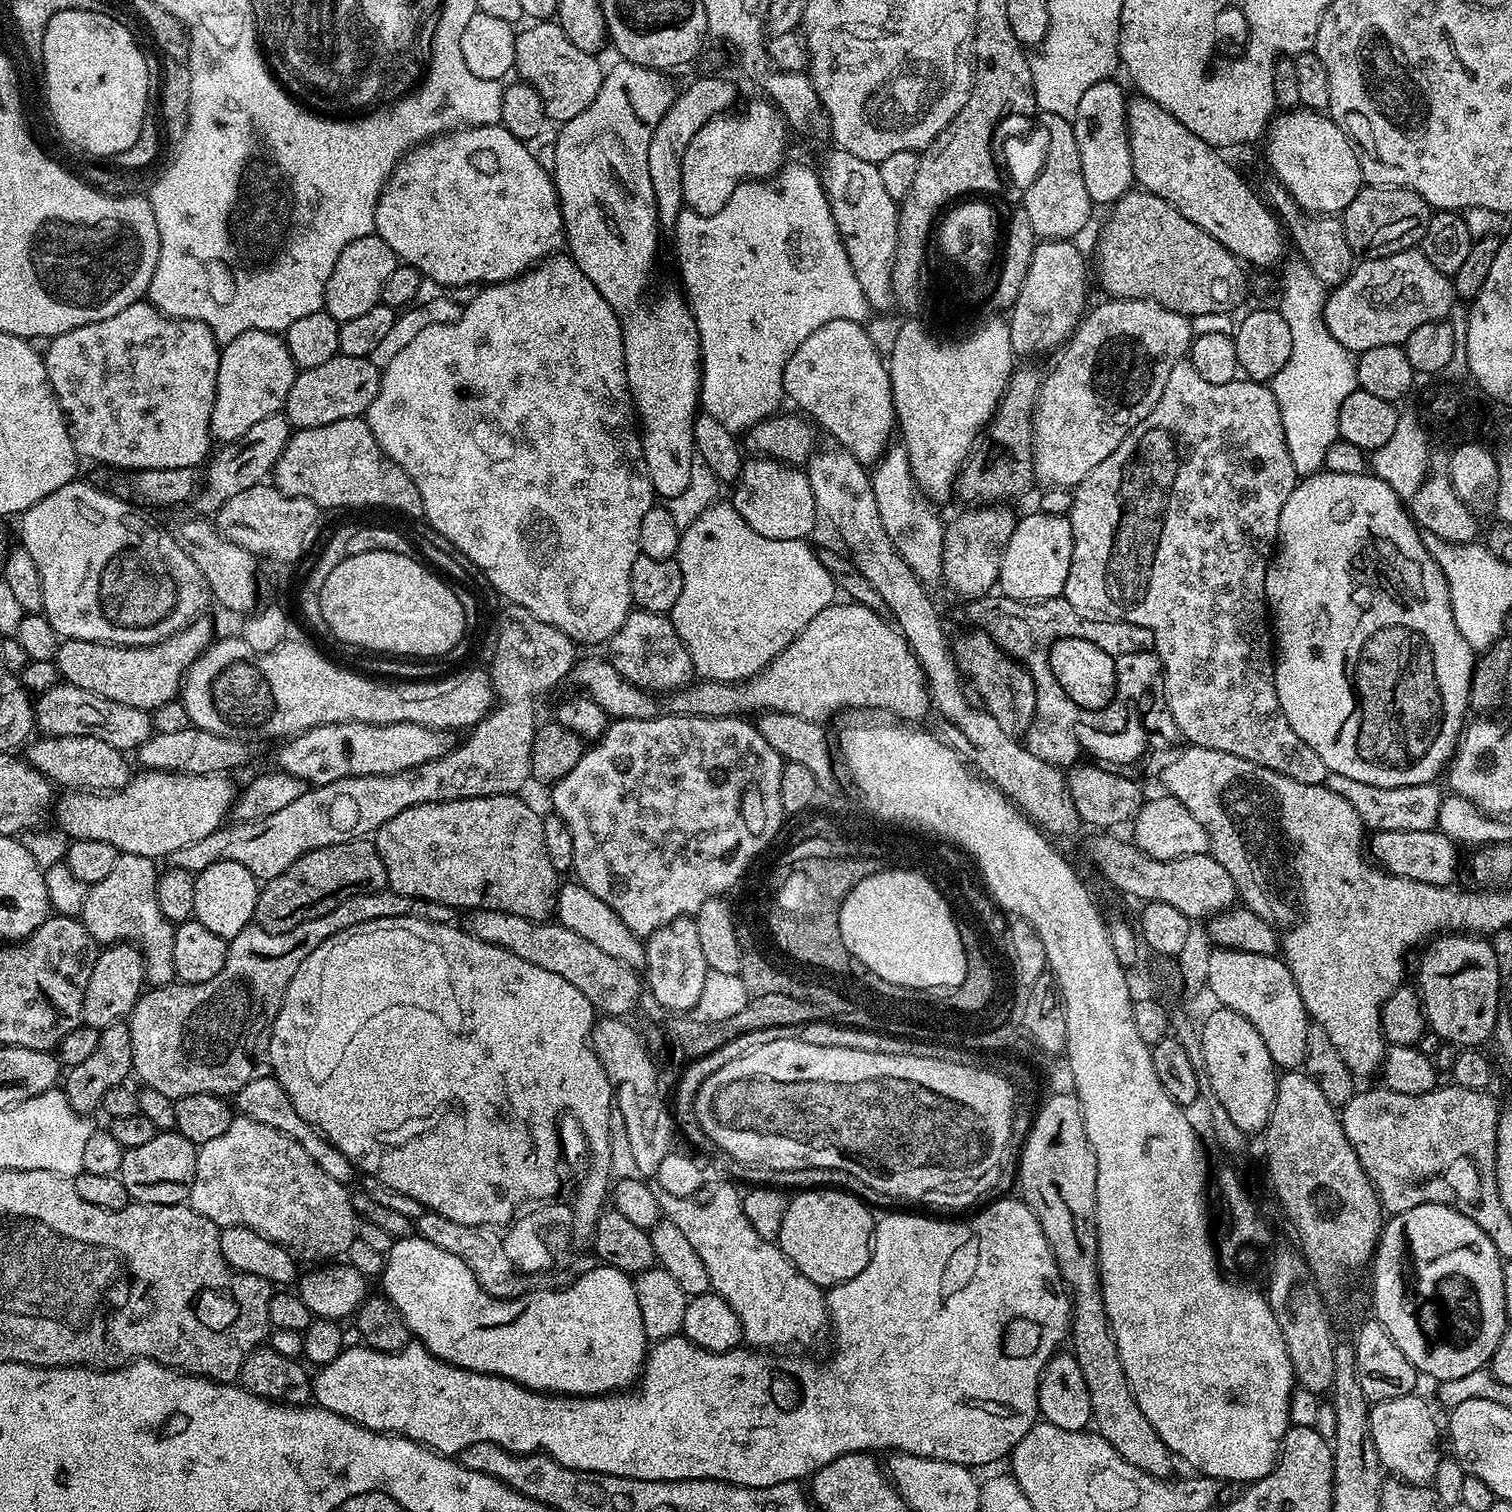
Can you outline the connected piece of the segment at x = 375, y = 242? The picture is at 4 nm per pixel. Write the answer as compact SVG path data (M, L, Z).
M373 234L350 242L350 246L346 246L346 250L342 250L338 256L338 262L334 264L334 270L326 282L323 311L341 322L358 318L358 314L366 314L366 310L380 303L382 286L386 286L386 278L394 274L397 266L394 250L386 246L381 236Z

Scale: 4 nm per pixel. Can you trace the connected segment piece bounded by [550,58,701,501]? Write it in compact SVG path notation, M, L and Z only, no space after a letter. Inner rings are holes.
M623 58L617 59L617 64L605 71L604 81L590 106L582 110L574 118L563 121L559 125L560 133L556 136L556 149L552 152L551 171L554 173L556 182L556 193L560 199L560 209L564 219L564 233L566 235L567 255L576 263L578 270L594 282L598 294L610 302L610 306L616 312L620 320L620 327L624 330L624 361L626 362L626 378L628 379L628 389L632 395L632 402L636 406L639 427L642 429L642 439L644 441L644 457L646 458L646 470L650 474L652 491L657 497L664 496L665 501L675 498L686 490L690 482L690 462L697 456L696 439L694 438L694 422L698 415L698 405L700 404L700 378L701 378L701 357L699 344L699 331L696 329L695 318L689 308L688 302L683 295L660 296L651 304L644 300L644 291L648 288L648 279L652 276L652 267L656 264L656 251L660 248L660 235L662 229L658 222L658 210L656 209L656 199L654 198L654 186L650 183L650 170L648 169L648 159L650 158L650 138L654 138L654 130L658 122L670 110L670 106L675 102L678 95L678 88L675 88L667 80L663 71L655 68L643 68L641 64L632 64Z

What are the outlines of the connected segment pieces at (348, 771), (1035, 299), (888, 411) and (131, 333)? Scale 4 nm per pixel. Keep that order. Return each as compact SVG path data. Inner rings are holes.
M338 722L337 724L323 724L314 726L310 730L285 739L276 752L275 767L286 774L294 774L294 778L303 780L305 785L329 784L338 782L342 778L355 776L385 776L398 774L402 770L410 770L414 766L422 766L422 762L434 762L434 758L442 758L454 746L453 733L438 728L427 728L410 722L398 724L367 724L366 722Z
M1040 240L1034 250L1034 258L1030 258L1030 270L1026 270L1026 282L1022 282L1022 290L1018 290L1018 298L1012 303L1010 315L1007 317L1010 330L1012 351L1017 357L1040 356L1043 352L1055 353L1057 349L1068 343L1076 327L1085 315L1084 303L1088 300L1088 284L1084 279L1090 272L1084 269L1084 256L1080 248L1072 240Z
M835 320L826 322L826 326L814 330L814 334L810 334L810 338L806 338L806 342L802 342L802 346L798 346L798 350L794 350L793 356L786 362L784 394L790 400L792 398L793 402L801 408L797 409L805 417L811 418L821 429L824 427L836 439L833 441L839 447L854 454L854 458L858 458L860 464L872 466L890 447L892 432L894 436L898 425L896 407L892 401L888 365L882 352L880 356L879 350L876 349L875 342L868 337L866 329L864 324Z
M141 298L126 310L110 314L110 318L51 337L47 344L48 349L42 352L46 374L68 422L77 457L124 468L120 470L194 468L209 459L208 447L214 444L212 411L222 347L210 326L165 316Z

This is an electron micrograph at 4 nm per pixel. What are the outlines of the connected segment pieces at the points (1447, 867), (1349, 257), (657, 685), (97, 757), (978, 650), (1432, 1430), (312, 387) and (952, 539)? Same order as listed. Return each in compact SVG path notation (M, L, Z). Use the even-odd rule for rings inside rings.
M1436 828L1430 830L1386 830L1373 831L1366 844L1369 857L1384 871L1410 878L1427 884L1451 885L1456 876L1456 850L1458 844L1455 840L1446 838Z
M1272 178L1269 181L1268 196L1266 192L1267 201L1279 216L1283 227L1290 233L1291 243L1292 240L1296 243L1295 251L1308 263L1310 270L1314 270L1314 274L1318 274L1318 278L1324 285L1341 284L1351 274L1354 267L1354 257L1346 242L1343 219L1337 218L1335 215L1315 215L1303 211L1277 179Z
M639 610L629 612L626 622L622 622L620 629L607 641L607 648L607 659L616 667L618 674L653 694L671 694L693 683L690 654L665 613Z
M41 735L27 745L26 759L53 785L61 784L64 790L107 794L124 788L134 775L133 769L128 769L129 757L125 753L110 746L110 742L102 742L102 738L89 736Z
M981 628L955 639L952 645L956 665L961 675L972 682L971 687L980 696L985 711L1007 736L1023 737L1036 712L1036 687L1027 668L1006 655Z
M1412 1393L1402 1398L1377 1401L1370 1409L1369 1424L1381 1465L1405 1483L1422 1486L1435 1479L1442 1453L1438 1448L1438 1426L1434 1414L1419 1396Z
M339 354L330 358L330 362L322 362L322 366L297 371L294 386L290 386L290 394L282 409L283 415L296 430L326 426L351 416L363 417L370 402L378 398L381 371L367 356Z
M972 506L969 512L947 521L942 546L942 577L960 596L983 598L997 587L1000 563L1006 542L1014 530L1018 516L1008 506Z

